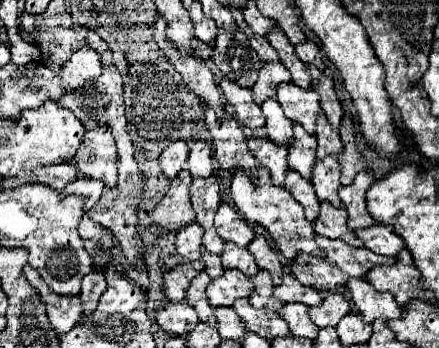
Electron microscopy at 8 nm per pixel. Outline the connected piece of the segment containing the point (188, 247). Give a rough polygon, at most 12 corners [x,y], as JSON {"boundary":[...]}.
{"boundary":[[188,224],[176,234],[176,250],[186,260],[200,260],[202,228]]}

